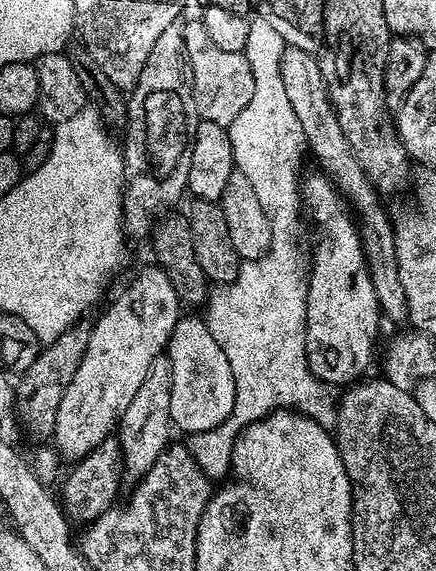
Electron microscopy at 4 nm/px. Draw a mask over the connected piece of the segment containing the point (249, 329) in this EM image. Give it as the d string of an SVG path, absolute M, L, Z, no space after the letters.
M259 17L251 20L250 37L246 37L242 53L250 61L250 69L254 75L254 93L250 101L246 101L246 109L242 109L242 113L238 113L238 117L234 117L234 121L227 126L235 170L241 171L246 181L250 181L250 189L254 189L258 202L266 212L266 221L270 221L272 248L262 257L241 262L240 272L233 283L213 286L206 302L208 312L203 312L202 315L214 341L218 341L222 353L226 353L226 361L230 361L236 386L234 409L226 417L226 421L222 421L222 425L214 429L191 436L186 443L202 473L212 481L216 481L219 475L229 474L236 438L254 421L266 418L277 409L299 411L301 415L308 415L327 428L331 428L336 422L338 403L334 395L332 399L333 388L312 373L306 357L308 284L305 270L300 269L300 247L296 244L296 225L298 215L302 213L302 189L298 184L302 175L300 154L305 154L306 144L302 125L298 125L298 116L294 114L294 108L286 98L286 88L282 86L280 58L285 46L282 37L278 37L278 32L270 24Z

